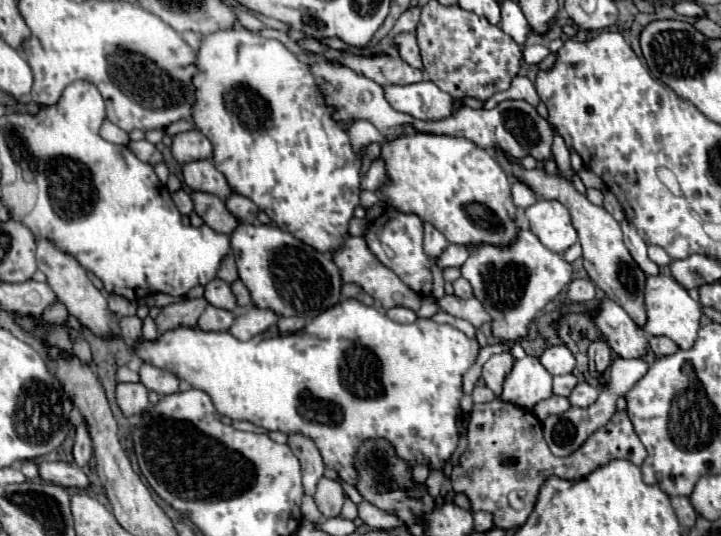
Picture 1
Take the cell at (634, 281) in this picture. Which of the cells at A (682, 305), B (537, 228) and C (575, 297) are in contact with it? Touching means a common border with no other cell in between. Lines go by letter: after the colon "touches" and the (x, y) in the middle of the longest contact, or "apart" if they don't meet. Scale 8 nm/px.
A: touches (644, 303)
B: touches (566, 209)
C: touches (592, 281)

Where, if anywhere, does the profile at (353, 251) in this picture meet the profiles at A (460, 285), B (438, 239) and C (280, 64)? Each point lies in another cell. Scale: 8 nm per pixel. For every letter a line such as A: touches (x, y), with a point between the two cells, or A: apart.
A: apart
B: apart
C: touches (341, 246)

